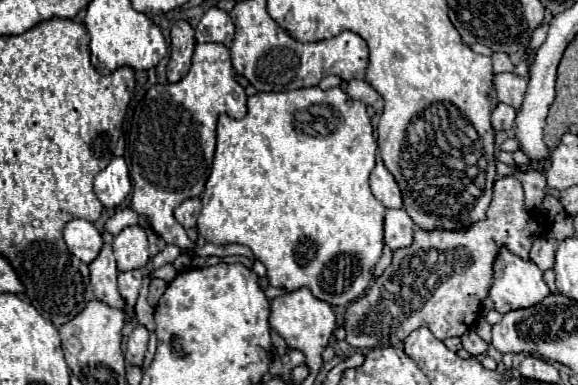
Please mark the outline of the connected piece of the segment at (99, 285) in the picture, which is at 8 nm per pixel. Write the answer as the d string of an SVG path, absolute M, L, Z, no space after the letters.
M106 243L102 247L100 255L90 263L90 285L92 285L98 301L124 311L126 322L137 322L134 309L126 311L126 303L116 289L116 261L114 261L114 253L112 253L110 243Z

